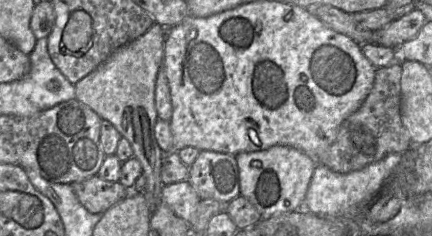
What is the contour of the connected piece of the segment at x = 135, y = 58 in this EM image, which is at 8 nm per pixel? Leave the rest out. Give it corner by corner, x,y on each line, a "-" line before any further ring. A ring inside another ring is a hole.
155,23
144,35
113,51
102,64
75,84
76,99
90,107
101,119
112,123
121,136
131,144
134,157
141,163
142,173
146,177
143,194
151,215
161,203
161,192
164,186
161,179
164,152
157,143
154,127
158,119
155,107
155,87
157,75
164,61
166,31
164,27

